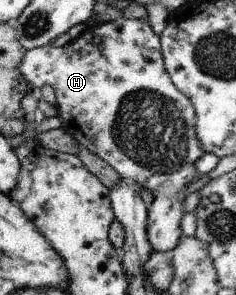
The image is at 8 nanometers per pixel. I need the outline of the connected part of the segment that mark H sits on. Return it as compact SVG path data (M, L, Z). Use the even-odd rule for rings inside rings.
M118 18L105 24L98 24L94 27L88 27L76 39L72 39L63 47L53 47L50 44L38 46L37 48L27 50L23 57L22 63L19 66L19 71L24 79L28 80L32 87L42 87L44 84L52 85L56 94L56 109L57 117L61 119L62 127L79 143L82 148L86 148L90 153L103 159L115 172L118 172L122 179L134 181L136 184L148 189L152 192L153 201L147 210L147 236L150 240L150 245L153 251L170 252L176 245L179 239L182 238L182 229L180 221L184 217L184 199L186 199L186 189L188 185L194 182L198 177L198 170L195 163L206 153L202 144L197 138L195 132L195 109L185 93L182 93L170 79L166 68L164 67L163 55L161 52L161 41L156 33L152 30L147 20L135 20L128 18Z

